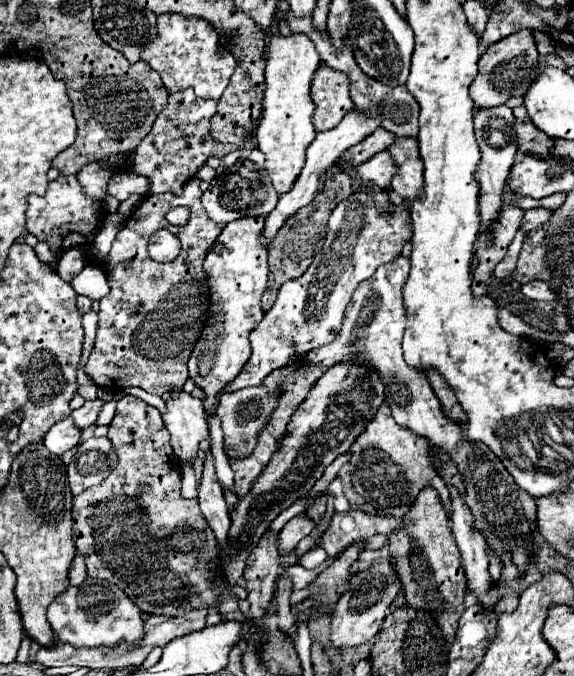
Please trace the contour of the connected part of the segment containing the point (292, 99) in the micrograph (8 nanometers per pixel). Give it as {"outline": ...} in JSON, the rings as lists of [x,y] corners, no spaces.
{"outline":[[[274,32],[268,40],[266,62],[266,92],[264,92],[264,116],[256,128],[258,148],[266,156],[266,172],[278,194],[292,190],[296,178],[306,164],[306,148],[312,144],[316,130],[312,126],[314,102],[310,100],[310,82],[320,66],[320,56],[314,42],[306,34],[284,36]]]}

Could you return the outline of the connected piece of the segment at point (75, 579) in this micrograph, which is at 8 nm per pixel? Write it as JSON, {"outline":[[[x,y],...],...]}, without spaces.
{"outline":[[[76,554],[74,556],[76,560],[72,562],[70,566],[70,574],[68,574],[68,580],[72,586],[80,586],[84,580],[86,580],[86,566],[84,566],[84,556],[82,554]]]}

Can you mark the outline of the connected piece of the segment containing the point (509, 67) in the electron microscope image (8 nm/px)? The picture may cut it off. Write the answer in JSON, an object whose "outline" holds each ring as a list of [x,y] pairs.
{"outline":[[[520,30],[510,34],[506,40],[492,44],[478,62],[478,76],[470,86],[470,98],[476,106],[492,108],[504,104],[510,96],[524,96],[526,88],[536,80],[538,72],[538,50],[532,30]]]}

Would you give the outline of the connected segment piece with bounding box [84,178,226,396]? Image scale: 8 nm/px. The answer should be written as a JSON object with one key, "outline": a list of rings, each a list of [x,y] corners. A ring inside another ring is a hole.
{"outline":[[[192,178],[184,184],[182,194],[174,196],[170,192],[166,194],[152,194],[142,200],[138,210],[130,216],[128,224],[120,230],[116,236],[112,250],[108,254],[110,258],[110,272],[108,272],[108,284],[110,284],[110,294],[100,300],[100,314],[98,314],[98,334],[96,342],[90,354],[88,364],[84,366],[86,374],[100,386],[110,392],[128,388],[128,386],[138,386],[150,394],[162,396],[164,392],[170,392],[172,388],[182,388],[186,378],[188,378],[188,356],[200,336],[200,330],[206,324],[208,310],[210,310],[210,286],[208,286],[208,274],[204,272],[204,258],[214,246],[216,238],[224,230],[226,224],[216,224],[208,218],[206,210],[200,204],[200,180]],[[170,206],[190,206],[192,216],[186,228],[174,228],[172,224],[166,222],[166,212]],[[166,228],[172,234],[176,234],[182,240],[182,252],[176,260],[168,264],[154,262],[148,256],[148,238],[160,230]]]}

